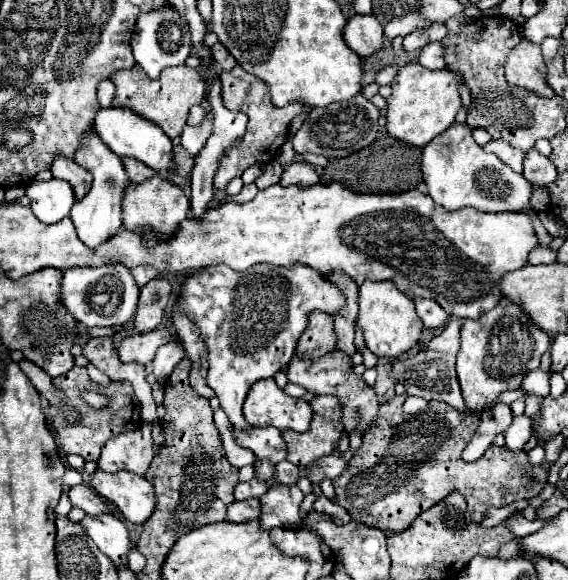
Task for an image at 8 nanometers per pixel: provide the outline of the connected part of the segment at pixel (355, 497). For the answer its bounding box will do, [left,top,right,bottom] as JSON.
[334,394,550,532]

